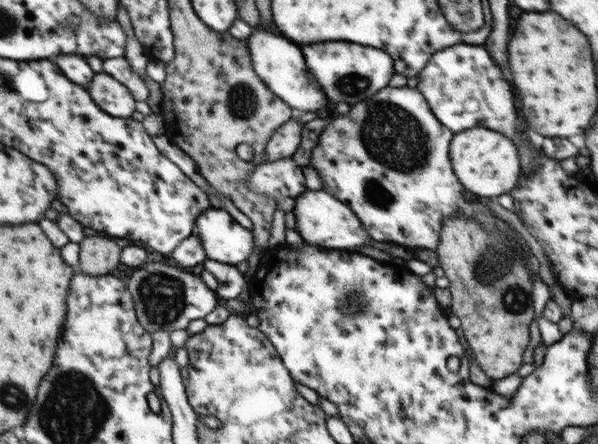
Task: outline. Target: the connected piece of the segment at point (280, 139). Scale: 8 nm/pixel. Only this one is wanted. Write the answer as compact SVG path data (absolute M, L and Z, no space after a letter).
M296 114L277 128L265 146L265 161L277 161L293 156L301 144L301 130L304 125L299 122Z

